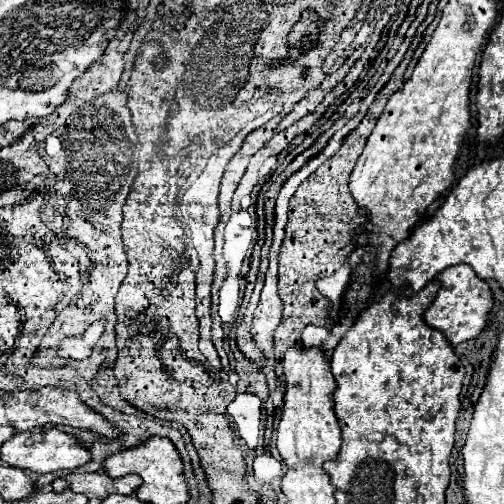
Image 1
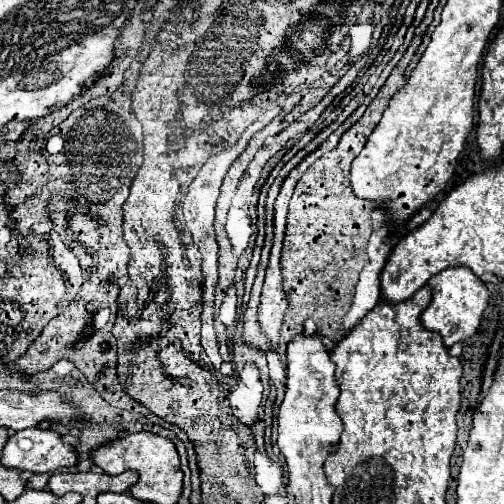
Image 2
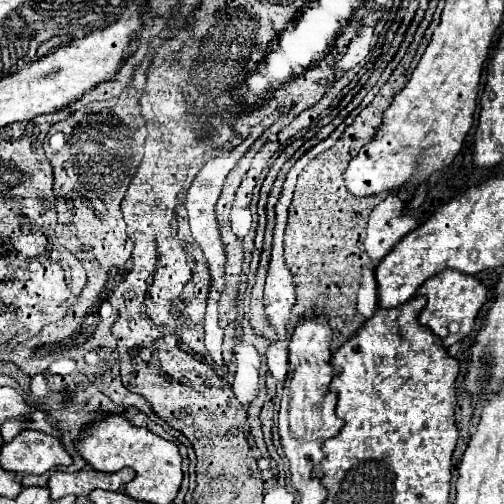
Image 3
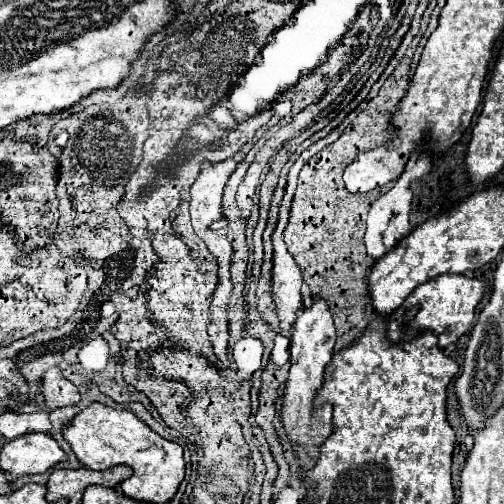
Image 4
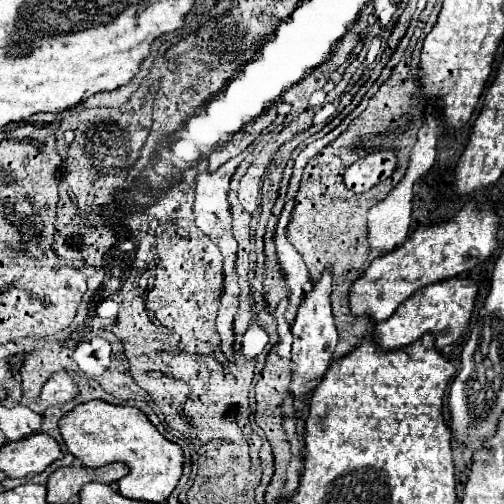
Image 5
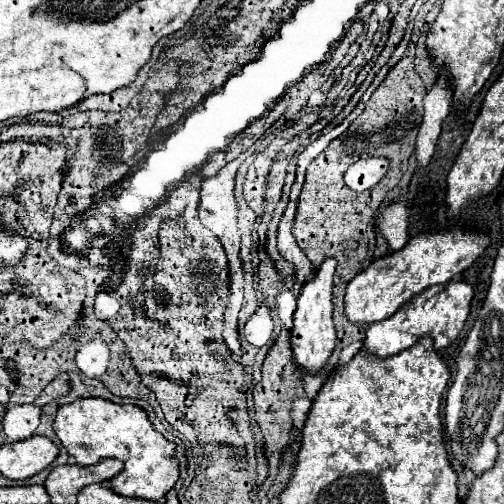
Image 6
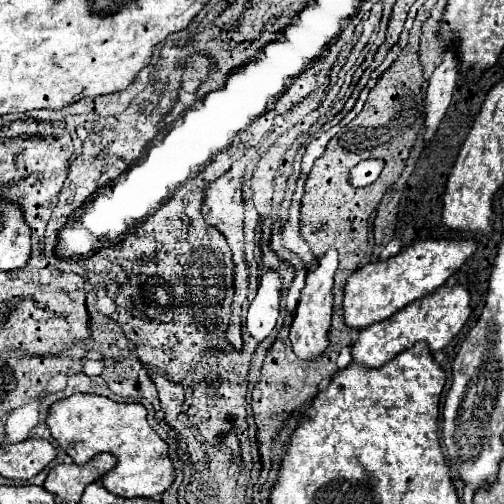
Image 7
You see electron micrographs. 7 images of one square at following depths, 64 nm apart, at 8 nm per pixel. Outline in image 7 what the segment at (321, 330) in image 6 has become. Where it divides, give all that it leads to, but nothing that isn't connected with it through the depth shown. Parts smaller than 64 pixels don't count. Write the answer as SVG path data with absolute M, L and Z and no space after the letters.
M328 250L326 256L318 260L318 264L306 274L306 284L300 292L300 300L296 306L296 316L290 326L290 342L292 350L300 360L316 360L324 354L330 344L330 316L332 316L332 284L334 272L338 268L338 252Z

